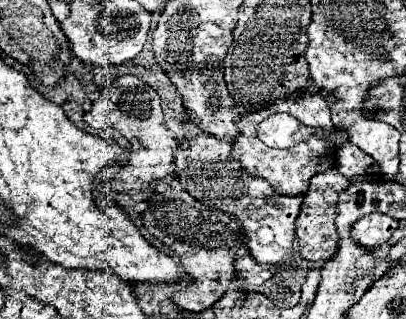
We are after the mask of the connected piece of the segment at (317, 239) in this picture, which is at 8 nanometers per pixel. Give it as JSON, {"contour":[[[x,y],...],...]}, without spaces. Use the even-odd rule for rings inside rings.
{"contour":[[[329,169],[309,183],[309,193],[303,197],[303,205],[297,217],[295,233],[299,239],[299,253],[307,261],[325,263],[339,251],[339,235],[335,233],[335,205],[339,199],[339,193],[349,185],[347,177],[343,177],[337,169]]]}

